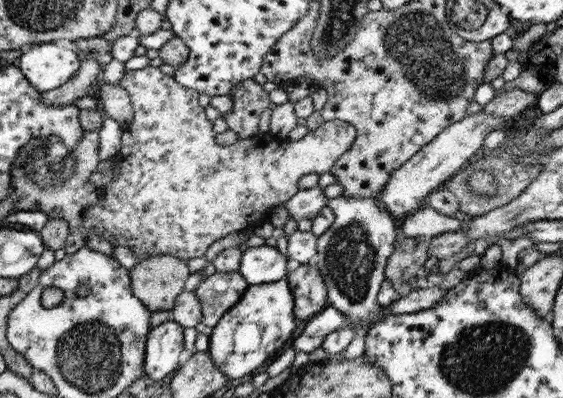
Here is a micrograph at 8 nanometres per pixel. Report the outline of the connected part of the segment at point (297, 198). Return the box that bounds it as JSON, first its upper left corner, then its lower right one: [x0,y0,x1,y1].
[284,185,328,223]

